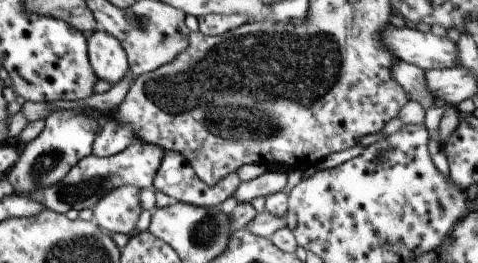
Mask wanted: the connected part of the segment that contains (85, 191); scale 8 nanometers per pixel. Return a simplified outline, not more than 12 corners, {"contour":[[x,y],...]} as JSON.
{"contour":[[135,141],[89,154],[24,197],[51,211],[93,209],[109,191],[152,188],[164,149]]}

